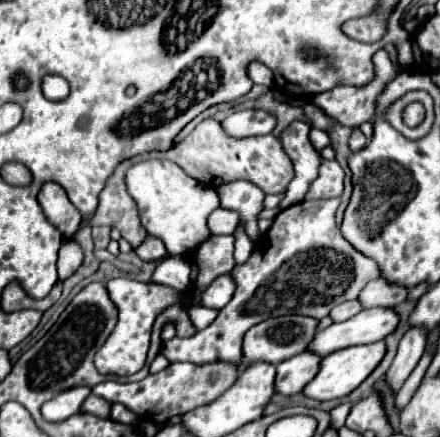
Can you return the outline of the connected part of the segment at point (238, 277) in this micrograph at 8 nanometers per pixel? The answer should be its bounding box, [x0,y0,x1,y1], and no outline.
[161,198,381,366]

